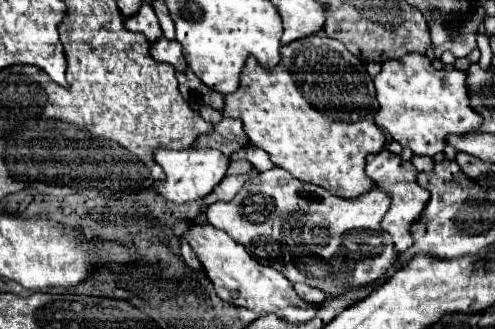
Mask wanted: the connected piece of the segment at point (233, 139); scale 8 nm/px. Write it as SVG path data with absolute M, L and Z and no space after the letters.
M202 106L200 110L202 118L208 120L214 130L210 134L202 134L202 138L198 138L198 142L194 142L192 148L216 148L226 156L232 156L240 142L244 142L244 130L242 130L242 120L236 118L226 118L222 112L210 108L210 106Z

